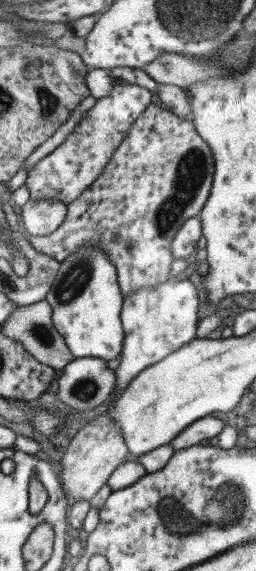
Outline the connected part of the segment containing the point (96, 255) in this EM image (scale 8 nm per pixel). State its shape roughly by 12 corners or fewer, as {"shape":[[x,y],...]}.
{"shape":[[83,246],[46,300],[77,358],[124,351],[125,295],[103,248]]}

